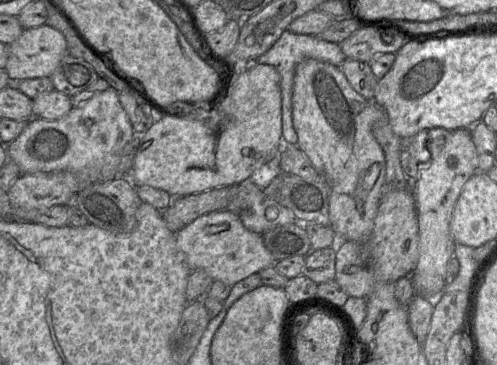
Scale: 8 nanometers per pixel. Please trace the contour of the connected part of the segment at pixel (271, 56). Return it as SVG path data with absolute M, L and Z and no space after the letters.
M286 30L266 53L256 59L256 62L259 64L267 64L275 67L280 75L282 95L282 136L292 145L298 144L298 135L293 124L292 109L294 77L297 65L306 59L316 59L340 68L345 61L346 56L340 45L337 43L328 42L316 36L296 34L290 30Z

